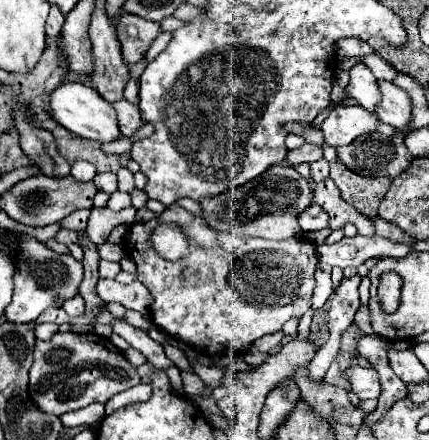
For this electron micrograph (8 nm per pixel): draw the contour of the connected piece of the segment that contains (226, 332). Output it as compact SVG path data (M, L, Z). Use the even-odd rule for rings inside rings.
M173 204L173 206L169 206L163 214L159 214L157 218L149 220L149 222L135 222L135 224L131 226L129 236L127 236L127 240L125 240L123 246L125 246L125 252L135 260L135 264L137 264L137 268L139 268L139 274L141 274L139 282L143 282L143 284L149 288L149 292L151 292L151 296L153 296L153 300L155 300L153 306L151 306L151 318L153 318L155 326L161 328L165 334L169 334L169 336L173 336L173 338L177 338L177 340L183 340L185 344L189 342L191 346L197 346L195 350L201 352L201 354L215 356L215 354L226 354L228 350L237 352L243 351L247 349L250 344L253 344L257 338L261 338L261 336L265 336L265 334L275 334L275 332L279 332L279 330L283 328L283 324L289 322L289 318L301 320L303 314L311 308L311 296L313 296L313 288L315 288L315 278L313 278L313 274L315 274L315 268L317 268L317 264L319 264L319 258L317 258L315 244L313 244L311 240L307 240L305 236L297 236L297 238L289 238L289 240L281 240L281 242L277 242L277 240L267 240L267 238L237 238L237 234L217 232L215 228L211 228L211 226L209 226L205 220L201 220L199 216L193 216L191 212L187 212L185 208L181 208L179 204ZM161 222L177 222L177 224L181 224L183 230L189 234L189 238L191 238L191 240L189 240L191 252L189 252L189 256L183 258L181 262L173 262L173 264L171 264L171 262L165 262L165 260L151 248L151 232L153 232L153 228L159 226Z

